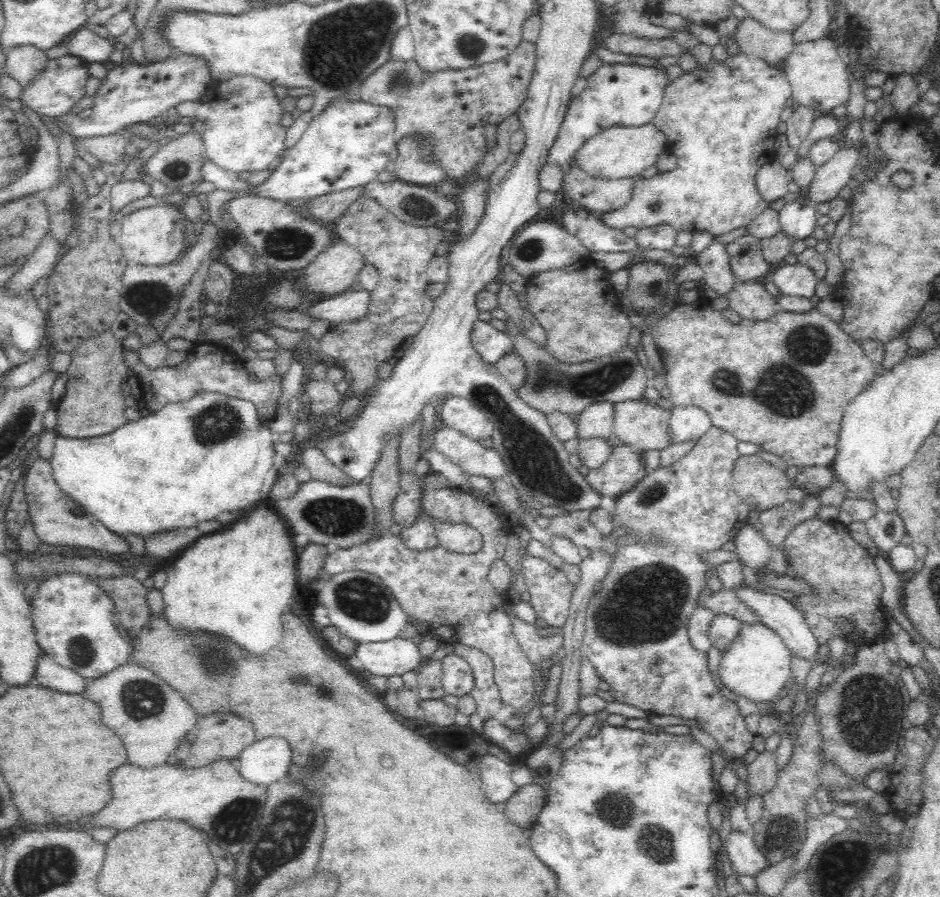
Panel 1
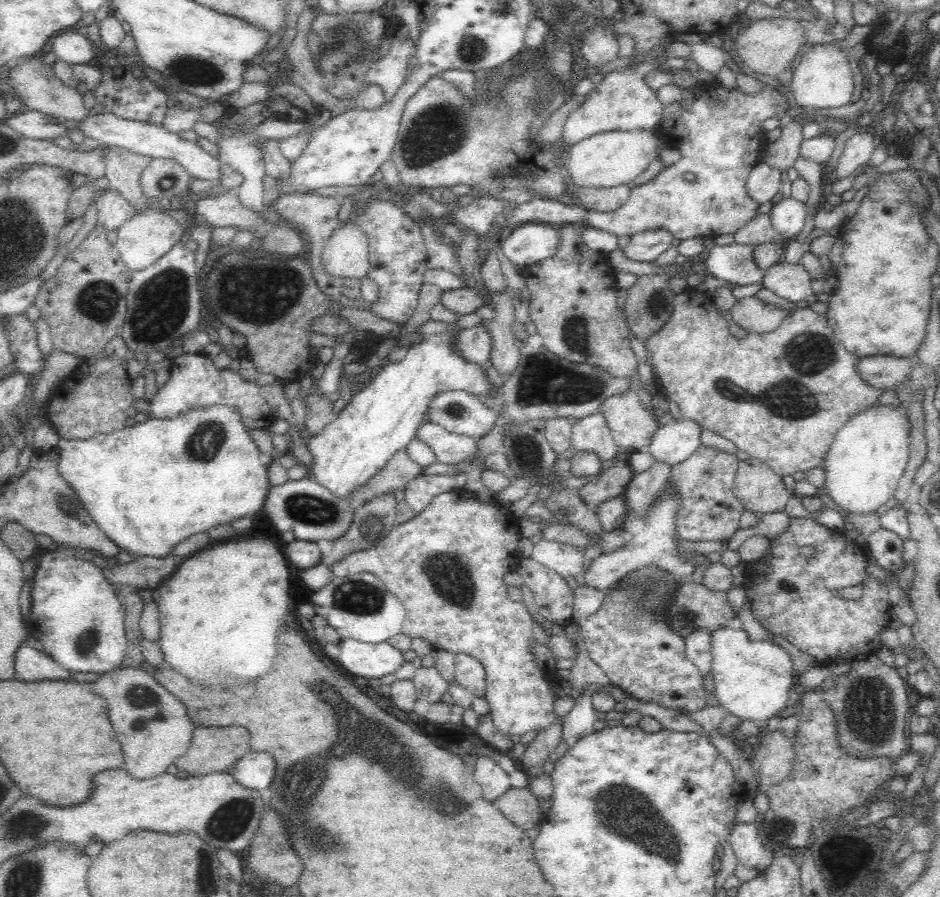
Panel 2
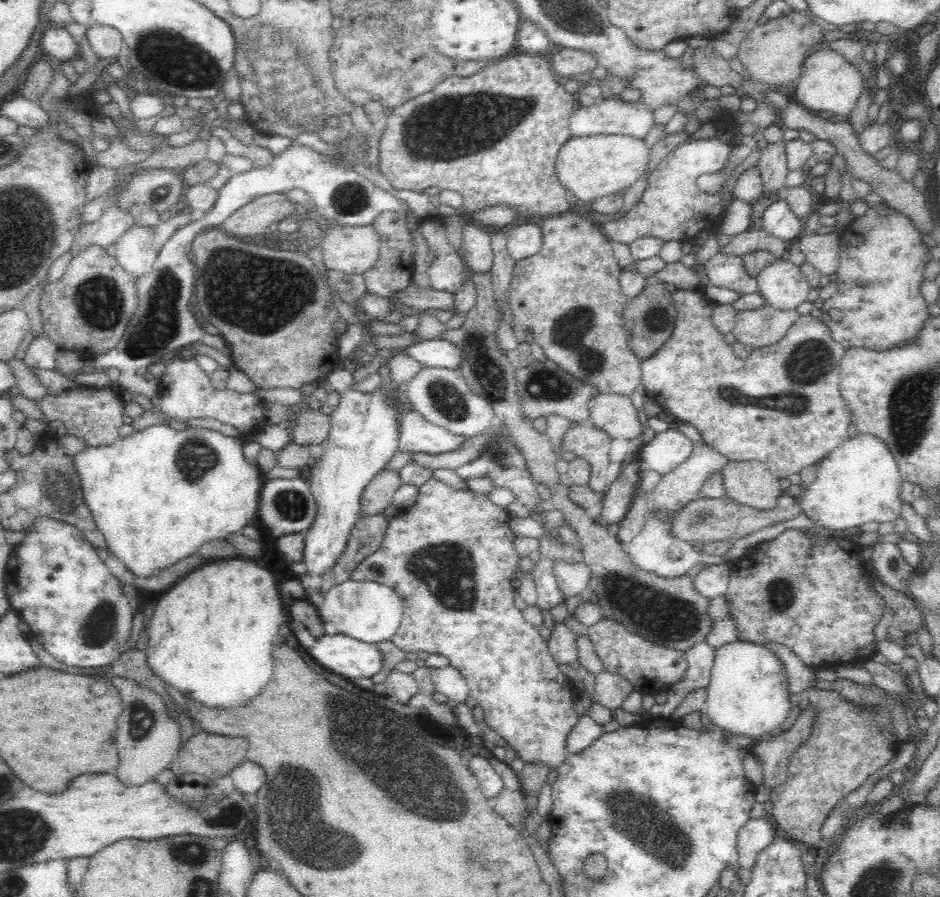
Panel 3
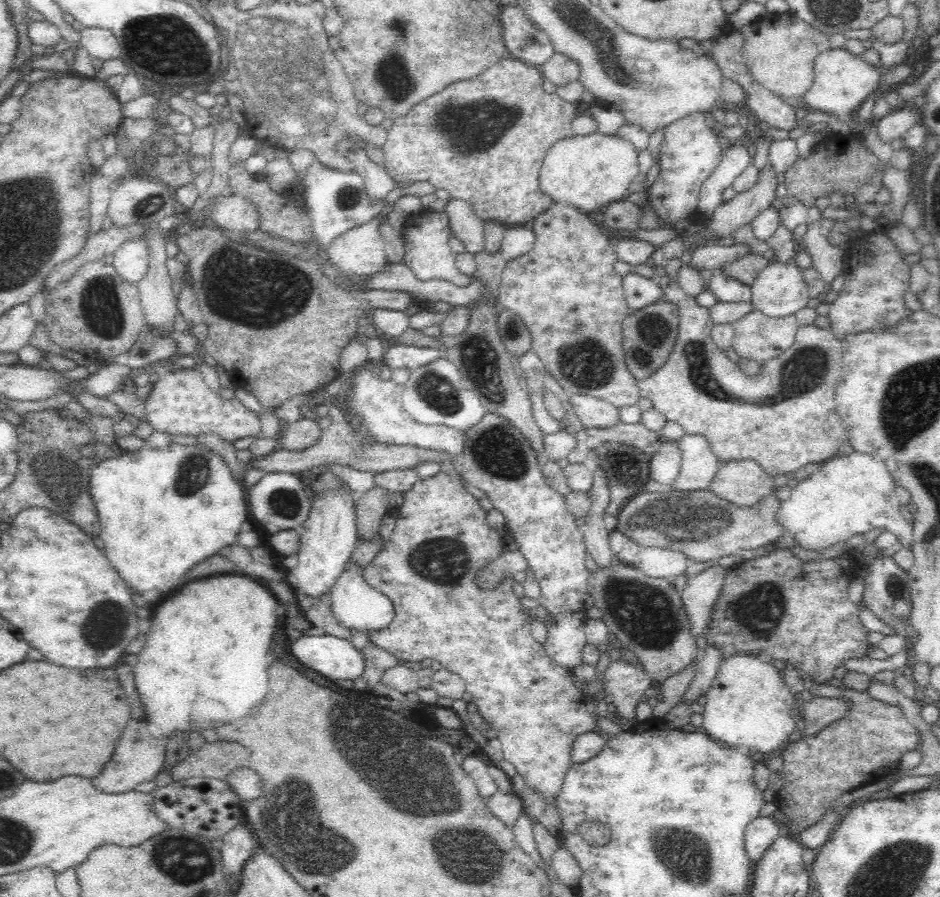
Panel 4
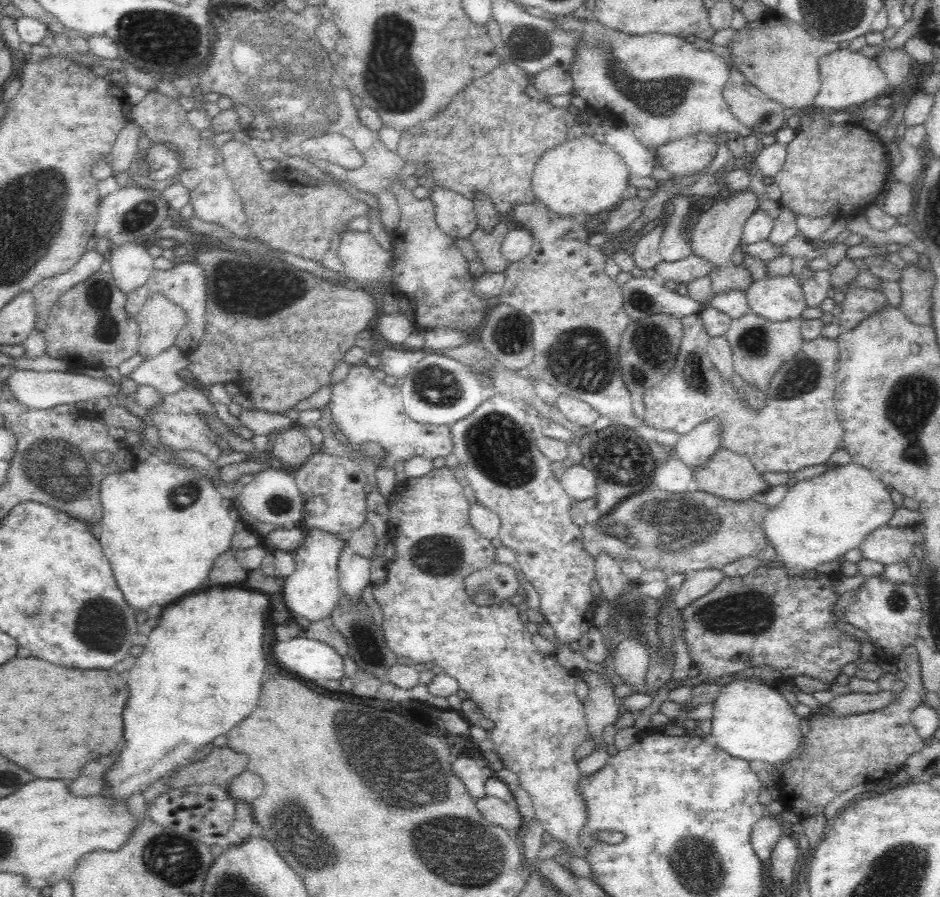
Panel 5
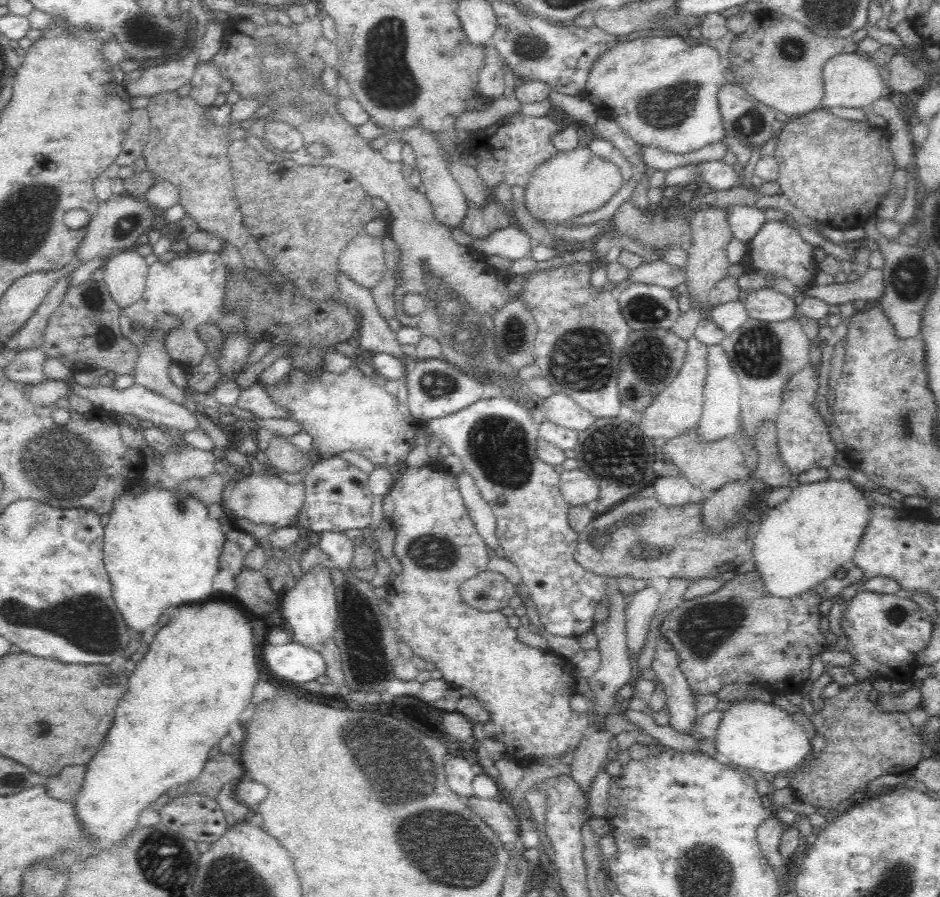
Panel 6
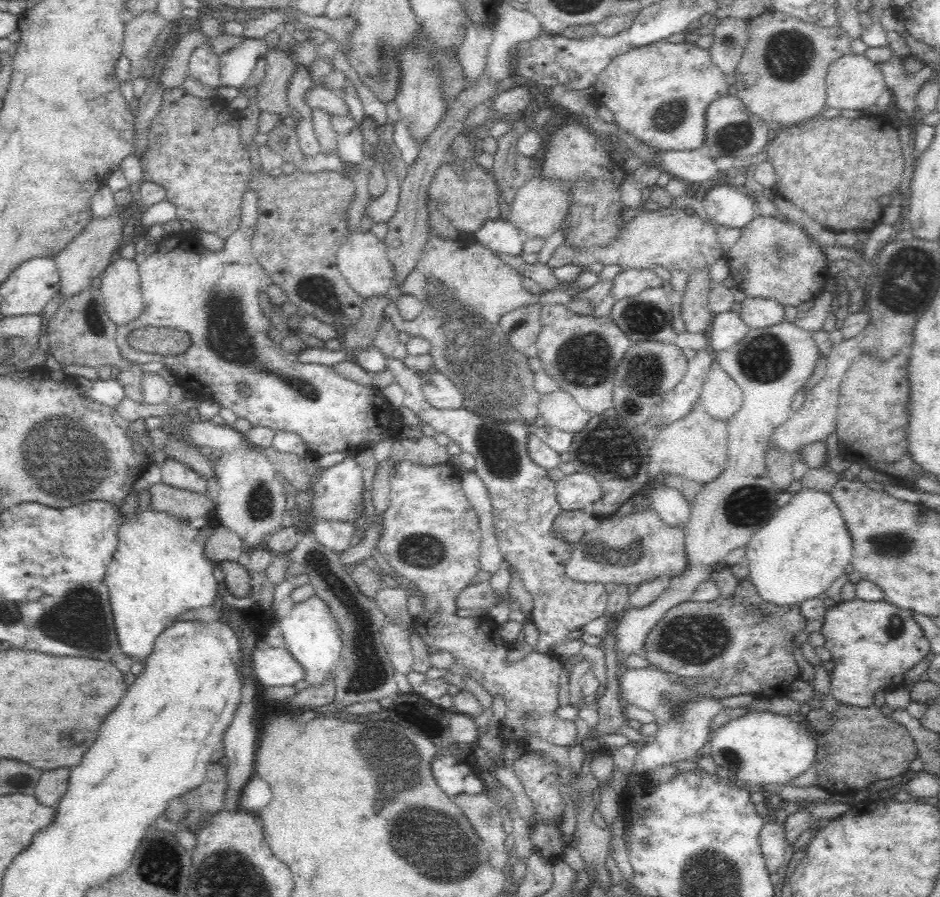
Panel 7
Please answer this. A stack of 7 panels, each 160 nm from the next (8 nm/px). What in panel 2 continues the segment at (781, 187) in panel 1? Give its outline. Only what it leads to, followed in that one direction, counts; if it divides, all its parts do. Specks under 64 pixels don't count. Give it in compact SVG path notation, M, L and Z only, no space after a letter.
M758 163L746 178L746 193L758 204L765 204L781 190L780 171L770 165Z

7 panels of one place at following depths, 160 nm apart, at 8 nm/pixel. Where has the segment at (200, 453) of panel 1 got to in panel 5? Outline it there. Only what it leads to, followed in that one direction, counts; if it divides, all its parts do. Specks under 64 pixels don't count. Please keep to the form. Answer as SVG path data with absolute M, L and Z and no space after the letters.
M141 462L134 466L134 470L128 472L114 472L108 474L100 487L100 501L102 502L103 514L101 518L102 531L100 532L99 541L101 542L104 556L109 560L112 567L113 576L115 577L120 592L124 594L128 605L134 609L134 612L145 612L152 604L166 607L176 600L180 600L184 595L204 591L208 588L208 574L211 572L212 565L218 556L226 550L232 548L231 538L234 536L236 517L233 515L231 508L222 508L222 499L219 489L215 489L214 484L207 478L208 472L200 468L195 468L190 465L176 466L176 464L148 464Z

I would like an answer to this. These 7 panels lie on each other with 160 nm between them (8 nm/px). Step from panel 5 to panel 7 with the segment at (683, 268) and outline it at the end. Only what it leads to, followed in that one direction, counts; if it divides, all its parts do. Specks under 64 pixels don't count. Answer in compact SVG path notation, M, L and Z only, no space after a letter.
M628 269L620 271L612 280L612 288L608 294L616 301L630 298L648 288L662 286L663 281L648 269Z

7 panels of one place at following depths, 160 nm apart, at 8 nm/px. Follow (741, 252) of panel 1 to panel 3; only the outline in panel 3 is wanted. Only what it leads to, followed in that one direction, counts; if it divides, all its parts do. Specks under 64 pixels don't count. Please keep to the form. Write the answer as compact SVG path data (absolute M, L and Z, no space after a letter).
M714 251L705 269L710 285L730 289L738 293L738 296L757 291L757 277L751 277L746 272L741 256Z

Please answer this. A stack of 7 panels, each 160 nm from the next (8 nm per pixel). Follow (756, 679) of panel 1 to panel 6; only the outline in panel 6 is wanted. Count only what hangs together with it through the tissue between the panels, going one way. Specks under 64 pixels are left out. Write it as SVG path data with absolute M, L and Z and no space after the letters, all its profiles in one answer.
M756 700L734 701L728 710L723 712L722 722L717 733L712 738L718 757L730 765L754 768L766 772L768 778L778 773L786 774L804 766L812 754L811 740L804 733L803 727L794 723L792 714L774 703L764 703Z

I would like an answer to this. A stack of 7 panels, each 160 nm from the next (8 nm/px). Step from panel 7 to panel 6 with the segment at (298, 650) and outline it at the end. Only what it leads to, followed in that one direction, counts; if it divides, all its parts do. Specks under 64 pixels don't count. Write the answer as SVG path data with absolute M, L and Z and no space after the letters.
M326 563L315 565L308 574L302 575L300 582L292 589L286 590L281 596L280 613L284 624L292 629L292 643L314 649L335 638L335 622L337 621L337 606L335 589Z

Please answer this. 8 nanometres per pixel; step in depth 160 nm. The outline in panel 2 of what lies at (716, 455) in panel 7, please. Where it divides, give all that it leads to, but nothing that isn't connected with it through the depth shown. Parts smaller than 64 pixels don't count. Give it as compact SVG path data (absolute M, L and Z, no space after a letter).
M756 458L742 460L735 475L734 495L741 501L745 510L757 515L783 512L792 494L786 490L783 478L776 475L765 463Z

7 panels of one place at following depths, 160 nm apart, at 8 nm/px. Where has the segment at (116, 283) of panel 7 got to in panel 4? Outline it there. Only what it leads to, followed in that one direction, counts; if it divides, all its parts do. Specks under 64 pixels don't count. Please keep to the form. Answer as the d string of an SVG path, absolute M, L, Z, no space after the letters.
M144 238L128 240L113 252L110 261L118 276L130 284L137 284L149 267L147 243Z

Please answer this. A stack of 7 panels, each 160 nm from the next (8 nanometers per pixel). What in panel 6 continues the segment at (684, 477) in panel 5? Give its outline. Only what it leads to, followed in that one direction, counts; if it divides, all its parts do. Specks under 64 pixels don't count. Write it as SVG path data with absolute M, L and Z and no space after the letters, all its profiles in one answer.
M682 474L672 476L672 478L658 476L652 486L655 490L654 496L668 508L686 506L686 504L694 502L697 496L697 491Z

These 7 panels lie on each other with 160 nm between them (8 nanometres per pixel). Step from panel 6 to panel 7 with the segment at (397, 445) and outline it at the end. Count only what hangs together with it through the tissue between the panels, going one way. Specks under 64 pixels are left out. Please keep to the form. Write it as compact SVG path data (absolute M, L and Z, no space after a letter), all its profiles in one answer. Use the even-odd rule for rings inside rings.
M248 190L245 192L242 201L242 220L240 228L236 232L233 232L227 239L225 239L225 246L218 252L212 252L207 250L200 242L194 242L192 248L184 250L184 240L180 242L174 242L174 236L167 236L166 238L160 237L159 241L156 241L152 245L156 246L156 251L150 256L146 256L145 260L138 265L138 274L140 275L140 288L142 291L143 301L145 304L144 312L133 321L126 323L125 325L118 325L116 332L116 344L118 345L118 351L124 359L138 363L139 365L146 362L160 362L171 370L170 377L176 379L176 384L180 387L184 387L186 392L192 392L196 397L200 397L202 401L213 399L218 401L220 406L224 408L230 408L234 413L238 415L239 419L246 419L251 423L251 426L267 426L275 431L284 431L289 433L296 433L303 439L306 447L310 451L310 456L316 458L321 457L327 453L345 453L347 448L352 446L359 446L362 440L368 440L368 442L378 442L384 438L394 438L396 440L396 432L400 432L402 428L401 416L397 413L397 409L390 405L384 398L380 389L375 387L366 387L358 383L354 383L341 375L336 373L334 366L326 366L316 363L304 363L298 360L298 352L288 352L283 348L281 342L276 343L270 338L269 328L272 326L270 319L264 315L264 311L260 307L260 301L258 298L262 293L265 293L267 288L272 284L271 279L267 275L267 272L260 266L260 263L255 259L252 249L252 237L256 230L256 225L259 217L259 204L257 198L259 197L259 191ZM140 327L162 327L169 329L176 329L180 332L186 332L190 335L190 346L179 355L156 355L152 353L145 353L144 351L138 351L132 348L129 344L128 335ZM240 382L245 382L250 386L250 396L248 398L240 398L238 392L236 392L236 386Z

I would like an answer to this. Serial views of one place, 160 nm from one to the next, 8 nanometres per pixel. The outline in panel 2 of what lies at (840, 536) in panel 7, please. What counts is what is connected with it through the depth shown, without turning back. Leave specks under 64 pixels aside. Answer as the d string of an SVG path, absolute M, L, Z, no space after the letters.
M901 405L866 407L838 431L822 464L828 498L845 514L874 514L894 498L909 461L908 417Z

